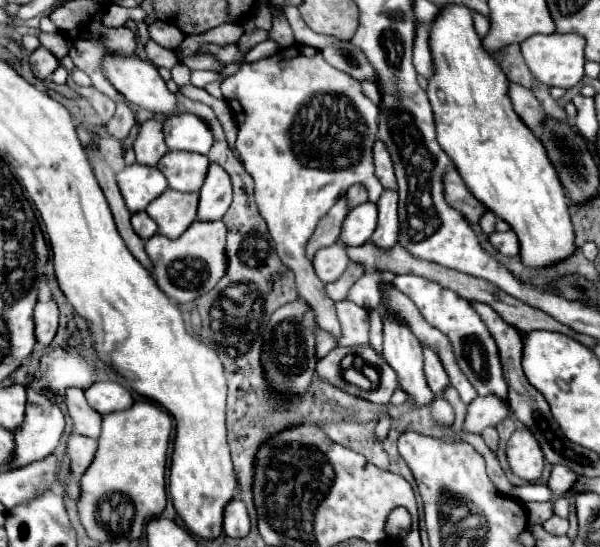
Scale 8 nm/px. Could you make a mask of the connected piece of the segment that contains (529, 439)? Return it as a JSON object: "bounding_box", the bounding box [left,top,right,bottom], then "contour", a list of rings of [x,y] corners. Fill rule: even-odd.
{"bounding_box":[507,428,545,480],"contour":[[[519,428],[507,442],[507,462],[519,478],[537,480],[545,466],[545,456],[537,438],[527,428]]]}

